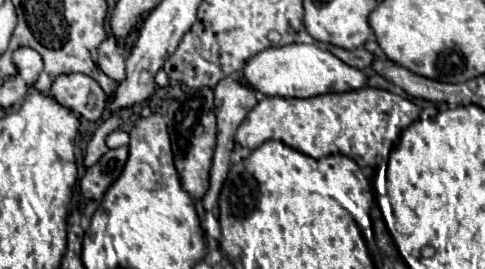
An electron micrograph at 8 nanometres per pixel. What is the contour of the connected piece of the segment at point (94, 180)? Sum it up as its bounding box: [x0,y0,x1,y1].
[80,146,128,202]

